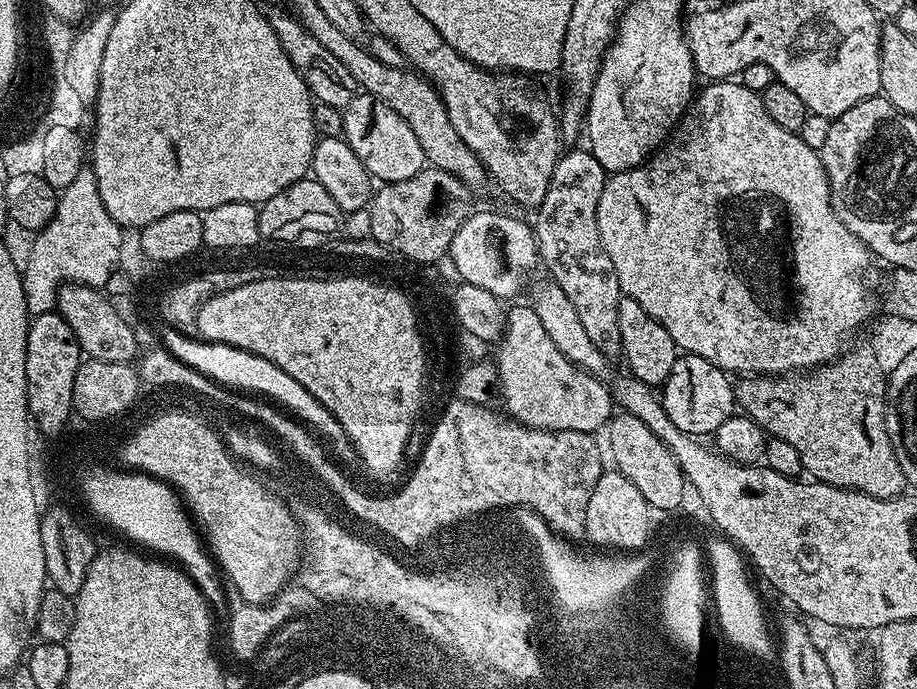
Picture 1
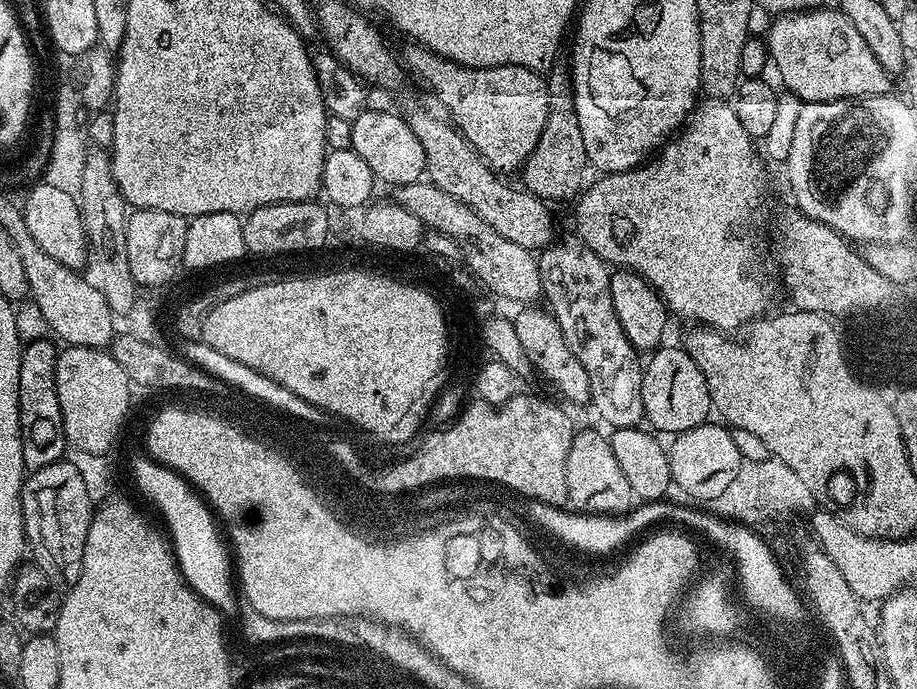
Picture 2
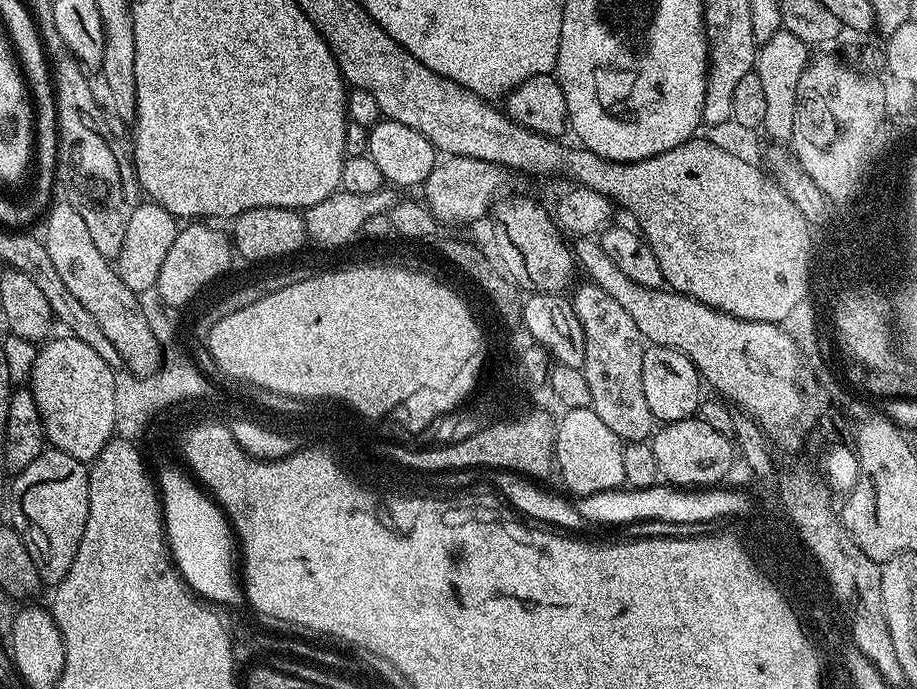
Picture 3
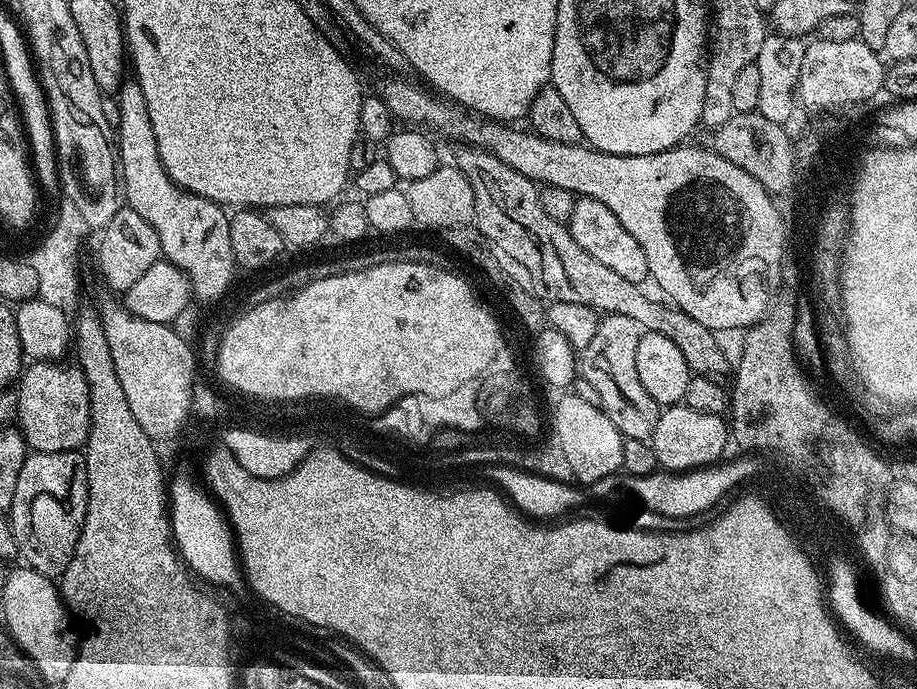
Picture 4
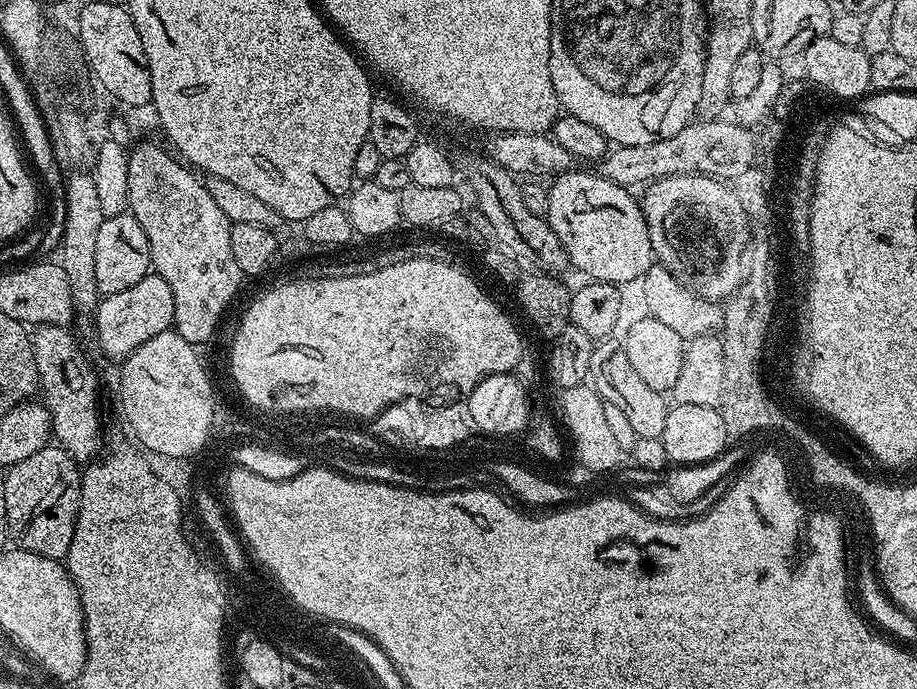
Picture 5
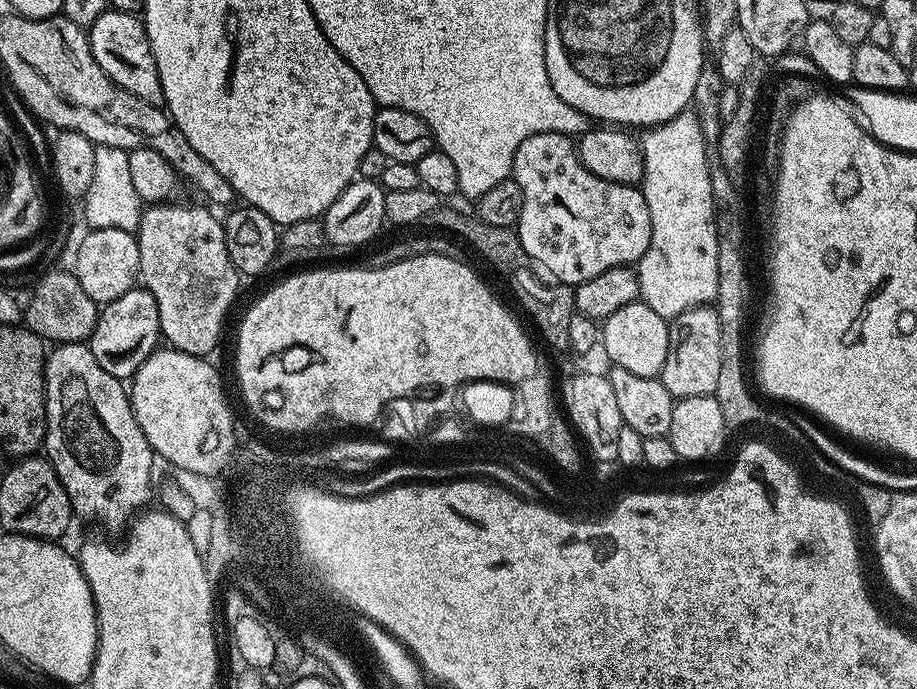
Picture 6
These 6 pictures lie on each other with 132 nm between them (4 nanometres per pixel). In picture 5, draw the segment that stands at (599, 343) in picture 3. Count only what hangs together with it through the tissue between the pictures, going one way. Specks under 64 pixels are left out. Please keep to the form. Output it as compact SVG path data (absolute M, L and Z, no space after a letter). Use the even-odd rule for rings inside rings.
M605 338L593 347L588 371L591 387L604 399L604 402L614 402L623 411L627 421L634 426L634 434L640 438L660 438L666 427L666 414L670 407L665 393L654 390L637 372L626 354L623 343L616 338Z

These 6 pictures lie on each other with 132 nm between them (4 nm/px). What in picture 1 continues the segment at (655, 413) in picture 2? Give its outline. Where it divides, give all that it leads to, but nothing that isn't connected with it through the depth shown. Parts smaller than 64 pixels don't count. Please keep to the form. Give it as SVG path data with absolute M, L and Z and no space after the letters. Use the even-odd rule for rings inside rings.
M677 355L674 370L670 370L670 378L666 378L659 393L660 403L666 410L666 418L670 418L670 422L674 422L674 426L678 426L678 430L686 434L697 438L711 437L718 426L722 426L722 422L734 415L738 404L733 381L728 380L731 380L729 373L714 366L714 362L706 358Z

